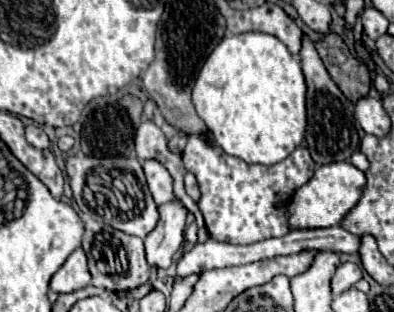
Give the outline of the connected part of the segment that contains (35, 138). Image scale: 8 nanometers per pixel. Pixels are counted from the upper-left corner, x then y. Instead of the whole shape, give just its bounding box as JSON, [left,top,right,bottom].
[26,125,50,149]

